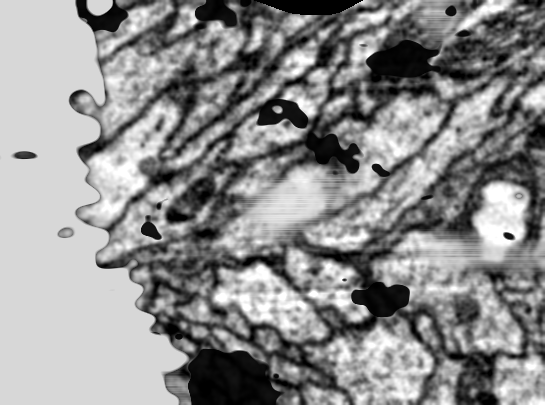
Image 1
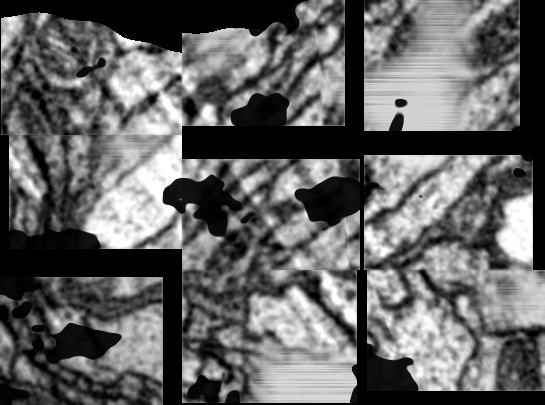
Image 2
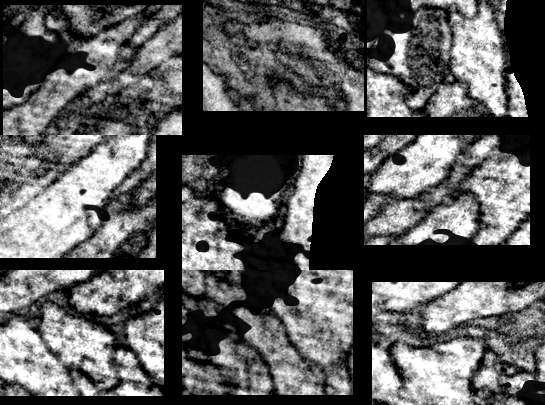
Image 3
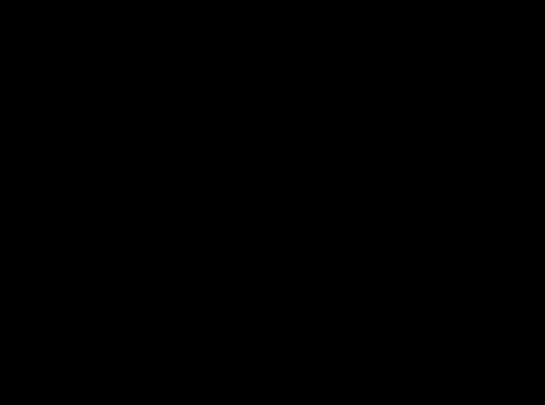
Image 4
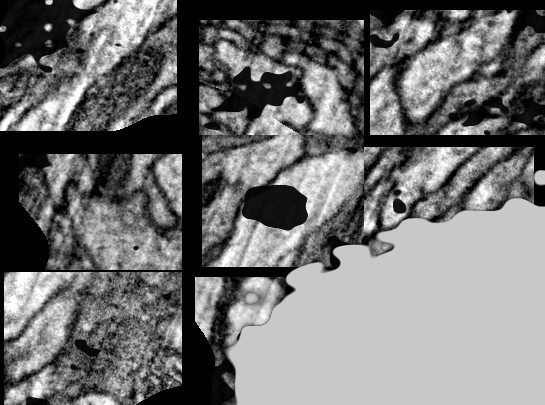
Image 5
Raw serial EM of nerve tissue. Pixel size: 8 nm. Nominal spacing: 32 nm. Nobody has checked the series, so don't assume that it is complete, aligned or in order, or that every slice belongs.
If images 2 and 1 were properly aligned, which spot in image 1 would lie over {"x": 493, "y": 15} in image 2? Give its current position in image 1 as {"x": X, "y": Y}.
{"x": 485, "y": 24}

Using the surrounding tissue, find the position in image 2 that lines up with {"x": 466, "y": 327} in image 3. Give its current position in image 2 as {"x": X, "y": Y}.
{"x": 158, "y": 290}

